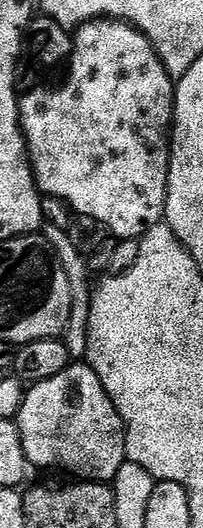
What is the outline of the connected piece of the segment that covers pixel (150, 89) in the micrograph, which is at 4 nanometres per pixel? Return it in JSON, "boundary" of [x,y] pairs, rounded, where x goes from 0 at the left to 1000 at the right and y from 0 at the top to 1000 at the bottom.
{"boundary":[[[498,36],[498,38],[488,38],[488,40],[433,40],[433,42],[424,42],[424,44],[419,44],[419,45],[414,45],[414,47],[399,47],[399,49],[394,49],[394,53],[389,53],[389,55],[379,55],[379,57],[369,57],[369,63],[365,63],[365,68],[360,68],[360,72],[355,72],[355,106],[350,106],[350,110],[345,110],[345,121],[340,121],[340,123],[335,123],[335,125],[330,125],[330,131],[335,131],[335,146],[340,146],[340,150],[345,150],[345,152],[355,152],[355,153],[552,153],[552,184],[512,184],[512,186],[502,186],[502,188],[498,188],[498,191],[493,191],[493,199],[498,199],[498,203],[502,203],[502,205],[512,205],[512,216],[502,216],[502,218],[498,218],[498,222],[493,222],[493,237],[473,237],[473,229],[468,229],[468,225],[463,225],[463,223],[453,223],[453,222],[355,222],[355,223],[335,223],[335,220],[345,220],[345,218],[350,218],[350,214],[374,214],[374,212],[384,212],[384,210],[389,210],[389,206],[394,206],[394,199],[389,199],[389,195],[384,195],[384,193],[374,193],[374,189],[384,189],[384,188],[389,188],[389,184],[394,184],[394,169],[389,169],[389,165],[384,165],[384,163],[374,163],[374,161],[369,161],[369,157],[365,157],[365,155],[355,155],[355,153],[315,153],[315,155],[305,155],[305,157],[300,157],[300,161],[296,161],[296,163],[286,163],[286,165],[281,165],[281,169],[276,169],[276,170],[266,170],[266,172],[261,172],[261,176],[197,176],[197,174],[202,174],[202,172],[158,172],[158,174],[143,174],[143,176],[138,176],[138,178],[133,178],[133,180],[118,180],[118,182],[103,182],[103,184],[99,184],[99,186],[94,186],[94,193],[99,193],[99,241],[103,241],[103,244],[113,244],[113,248],[118,248],[118,258],[123,258],[123,261],[128,261],[128,273],[133,273],[133,277],[138,277],[138,295],[143,295],[143,299],[148,299],[148,303],[153,303],[153,309],[158,309],[158,326],[163,326],[163,328],[172,328],[172,331],[177,331],[177,347],[182,347],[182,352],[187,352],[187,356],[192,356],[192,360],[197,360],[197,364],[202,364],[202,367],[217,367],[217,369],[232,369],[232,371],[241,371],[241,373],[281,373],[281,375],[286,375],[286,379],[296,379],[296,381],[310,381],[310,383],[315,383],[315,386],[320,386],[320,388],[330,388],[330,390],[335,390],[335,394],[340,394],[340,398],[350,398],[350,402],[355,402],[355,403],[360,403],[360,405],[374,405],[374,407],[389,407],[389,409],[394,409],[394,411],[433,411],[433,413],[438,413],[438,417],[443,417],[443,419],[468,419],[468,420],[473,420],[473,424],[478,424],[478,426],[488,426],[488,428],[493,428],[493,430],[507,430],[507,432],[512,432],[512,434],[517,434],[517,436],[522,436],[522,432],[532,432],[532,434],[537,434],[537,438],[542,438],[542,439],[552,439],[552,441],[557,441],[557,445],[562,445],[562,447],[557,447],[557,451],[571,451],[571,453],[685,453],[685,451],[695,451],[695,449],[704,449],[704,445],[709,445],[709,439],[719,439],[719,436],[729,436],[729,434],[734,434],[734,432],[739,432],[739,430],[759,430],[759,428],[764,428],[764,426],[778,426],[778,424],[793,424],[793,420],[803,420],[803,419],[808,419],[808,394],[813,394],[813,392],[818,392],[818,369],[823,369],[823,367],[828,367],[828,299],[833,299],[833,295],[837,295],[837,284],[842,284],[842,280],[847,280],[847,261],[842,261],[842,258],[837,258],[837,254],[842,254],[842,248],[847,248],[847,223],[852,223],[852,220],[857,220],[857,201],[862,201],[862,197],[867,197],[867,188],[872,188],[872,182],[877,182],[877,170],[867,170],[867,169],[862,169],[862,165],[857,165],[857,163],[847,163],[847,161],[862,161],[862,159],[857,159],[857,150],[852,150],[852,146],[842,146],[842,142],[837,142],[837,140],[833,140],[833,138],[828,138],[828,136],[823,136],[823,134],[818,134],[818,127],[813,127],[813,125],[808,125],[808,121],[803,121],[803,119],[793,119],[793,117],[788,117],[788,106],[783,106],[783,104],[778,104],[778,102],[768,102],[768,98],[764,98],[764,97],[759,97],[759,89],[754,89],[754,87],[749,87],[749,85],[744,85],[744,83],[739,83],[739,81],[734,81],[734,80],[729,80],[729,76],[724,76],[724,74],[719,74],[719,66],[714,66],[714,64],[709,64],[709,63],[690,63],[690,61],[685,61],[685,59],[675,59],[675,57],[670,57],[670,55],[665,55],[665,53],[660,53],[660,51],[655,51],[655,47],[640,47],[640,45],[631,45],[631,42],[621,42],[621,40],[557,40],[557,38],[547,38],[547,36]]]}

